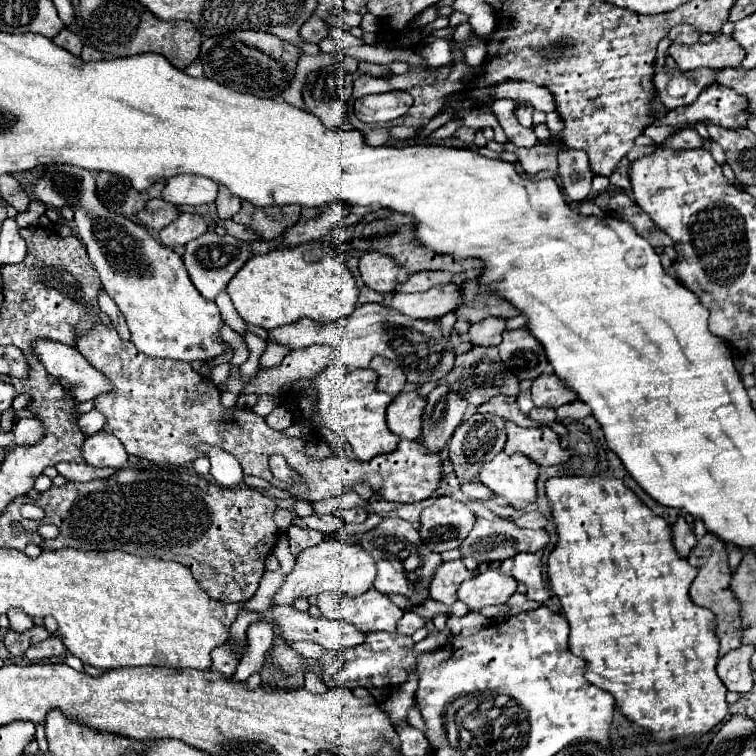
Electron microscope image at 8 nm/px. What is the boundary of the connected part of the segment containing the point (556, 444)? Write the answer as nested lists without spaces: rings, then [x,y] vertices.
[[[506,422],[506,426],[508,426],[508,442],[504,448],[506,454],[524,454],[540,466],[564,464],[572,458],[572,452],[560,446],[560,436],[548,426],[520,428],[512,422]]]

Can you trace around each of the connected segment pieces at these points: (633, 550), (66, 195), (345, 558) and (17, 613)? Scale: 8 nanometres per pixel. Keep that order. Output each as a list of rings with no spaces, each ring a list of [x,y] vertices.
[[[562,476],[562,478],[550,478],[546,480],[546,496],[552,504],[552,516],[554,522],[558,526],[558,536],[560,542],[554,548],[554,552],[550,554],[548,560],[548,576],[550,576],[550,584],[554,594],[560,598],[562,608],[564,608],[564,616],[570,622],[570,638],[568,638],[568,646],[572,650],[572,654],[580,656],[582,660],[586,660],[586,680],[596,684],[598,688],[610,692],[616,700],[618,710],[630,720],[636,722],[640,728],[648,730],[654,736],[654,742],[664,744],[670,740],[678,740],[678,738],[688,738],[684,742],[678,742],[682,748],[692,748],[696,746],[696,740],[700,736],[704,736],[706,732],[710,732],[716,724],[720,724],[726,714],[728,714],[728,702],[726,702],[726,692],[728,688],[724,686],[724,682],[718,678],[716,674],[716,662],[718,662],[718,638],[714,634],[714,614],[702,606],[696,606],[690,596],[688,596],[688,588],[692,584],[692,580],[698,574],[696,566],[690,566],[686,558],[680,558],[674,552],[672,546],[672,534],[670,534],[670,526],[666,524],[664,518],[656,516],[646,504],[640,502],[640,498],[628,490],[622,480],[616,478],[586,478],[586,476]]]
[[[60,164],[60,166],[46,166],[46,174],[38,180],[38,184],[32,188],[32,194],[36,200],[44,202],[50,208],[62,208],[62,206],[72,206],[74,208],[74,222],[78,228],[78,236],[82,244],[88,250],[88,258],[96,272],[100,274],[104,292],[116,302],[120,312],[124,314],[128,328],[132,332],[132,342],[134,346],[144,352],[146,356],[156,356],[156,358],[172,358],[172,360],[182,360],[182,362],[208,362],[216,356],[222,356],[226,352],[224,340],[220,340],[220,326],[222,326],[222,316],[218,306],[212,300],[206,300],[190,282],[188,272],[182,264],[182,258],[168,246],[162,246],[156,242],[146,228],[140,224],[134,224],[132,220],[108,212],[98,196],[96,196],[96,176],[90,170],[82,170],[70,164]]]
[[[326,540],[312,548],[306,548],[294,564],[294,570],[286,576],[284,586],[276,592],[274,604],[294,604],[296,598],[310,598],[320,592],[336,592],[346,596],[360,596],[374,586],[376,580],[376,562],[370,552],[360,544],[348,544],[344,540]]]
[[[12,608],[7,612],[10,622],[10,629],[14,632],[26,632],[26,630],[34,626],[32,616],[28,616],[26,612],[19,608]]]

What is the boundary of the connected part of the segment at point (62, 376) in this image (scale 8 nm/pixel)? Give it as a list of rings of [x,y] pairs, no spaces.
[[[36,340],[34,352],[46,370],[50,370],[80,403],[112,390],[110,380],[100,370],[92,368],[76,348],[52,340]]]

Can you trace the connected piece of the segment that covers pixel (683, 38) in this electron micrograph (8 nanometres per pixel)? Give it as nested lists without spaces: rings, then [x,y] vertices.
[[[680,24],[680,26],[672,28],[668,36],[676,44],[692,44],[692,42],[700,40],[700,32],[696,32],[690,24]]]

